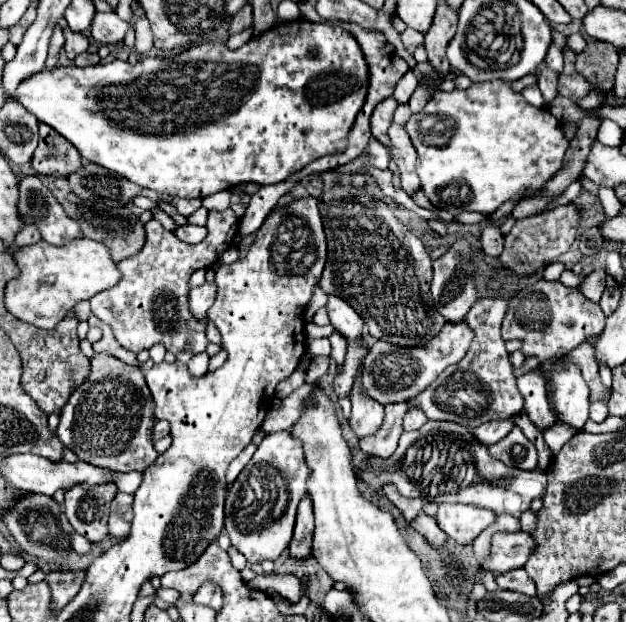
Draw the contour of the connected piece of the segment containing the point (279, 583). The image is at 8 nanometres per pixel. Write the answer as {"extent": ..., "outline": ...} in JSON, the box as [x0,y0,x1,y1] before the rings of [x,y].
{"extent":[247,573,302,603],"outline":[[[270,573],[270,575],[257,575],[254,579],[247,583],[250,589],[266,591],[266,589],[274,589],[276,593],[280,593],[282,597],[290,599],[292,603],[296,603],[302,595],[300,595],[300,579],[292,573],[288,575],[278,575],[278,573]]]}

